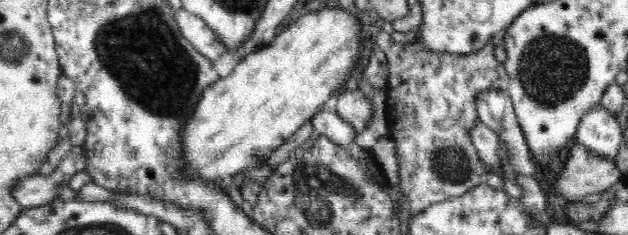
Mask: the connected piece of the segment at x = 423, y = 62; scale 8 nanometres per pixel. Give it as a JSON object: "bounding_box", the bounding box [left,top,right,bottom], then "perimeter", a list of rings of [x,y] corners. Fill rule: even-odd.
{"bounding_box":[376,30,509,216],"perimeter":[[[381,30],[377,33],[376,43],[379,50],[385,53],[389,66],[386,84],[386,110],[388,133],[396,144],[400,191],[409,201],[412,216],[430,208],[433,204],[457,199],[461,194],[469,192],[485,184],[489,173],[481,165],[480,156],[472,143],[470,132],[475,126],[476,98],[487,89],[497,89],[499,78],[509,78],[504,64],[495,58],[495,46],[487,44],[469,55],[453,55],[451,53],[430,52],[423,45],[416,43],[395,43],[391,35]]]}

